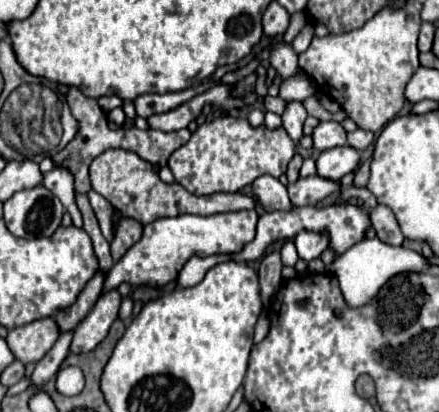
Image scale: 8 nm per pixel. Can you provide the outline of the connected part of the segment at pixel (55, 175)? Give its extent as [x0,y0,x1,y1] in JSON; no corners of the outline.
[43,166,83,228]

